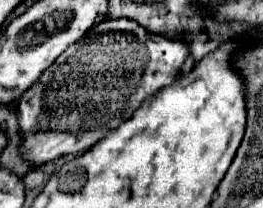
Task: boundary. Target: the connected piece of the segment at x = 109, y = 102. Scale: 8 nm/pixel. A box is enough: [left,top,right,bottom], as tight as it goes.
[18,19,188,167]

